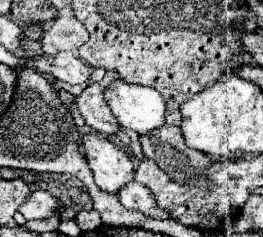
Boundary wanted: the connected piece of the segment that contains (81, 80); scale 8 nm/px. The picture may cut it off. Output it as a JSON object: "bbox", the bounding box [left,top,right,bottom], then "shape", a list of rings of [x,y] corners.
{"bbox":[36,52,90,86],"shape":[[[60,52],[56,56],[36,56],[36,68],[40,72],[48,72],[50,76],[54,76],[56,80],[70,84],[70,86],[82,86],[82,84],[90,84],[90,68],[86,68],[86,64],[76,58],[70,52]]]}

